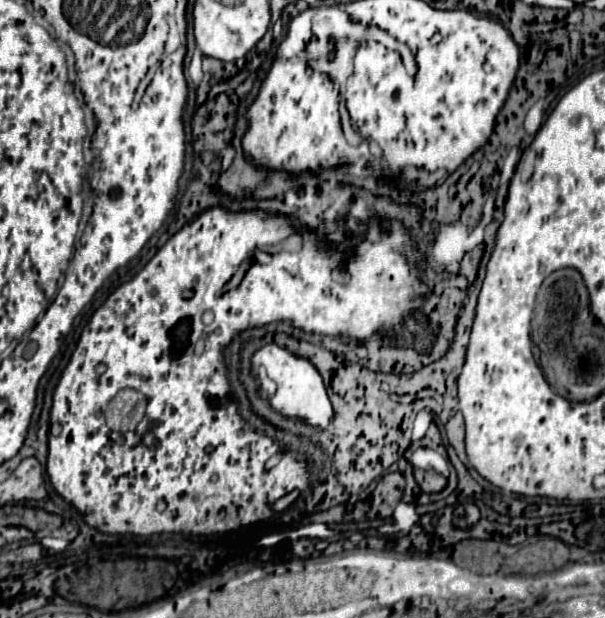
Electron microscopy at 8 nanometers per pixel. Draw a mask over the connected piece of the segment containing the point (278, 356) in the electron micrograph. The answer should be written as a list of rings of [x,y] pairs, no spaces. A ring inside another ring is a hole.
[[[266,344],[256,353],[261,353],[260,360],[265,366],[265,368],[258,366],[254,369],[254,374],[257,375],[259,382],[258,390],[264,397],[271,398],[269,403],[271,403],[271,407],[275,407],[275,411],[279,411],[287,417],[299,417],[301,421],[309,423],[311,427],[321,427],[323,423],[333,419],[333,407],[327,397],[321,375],[317,373],[317,369],[313,369],[313,365],[307,359],[299,359],[299,357],[291,355],[286,348],[276,344]]]

